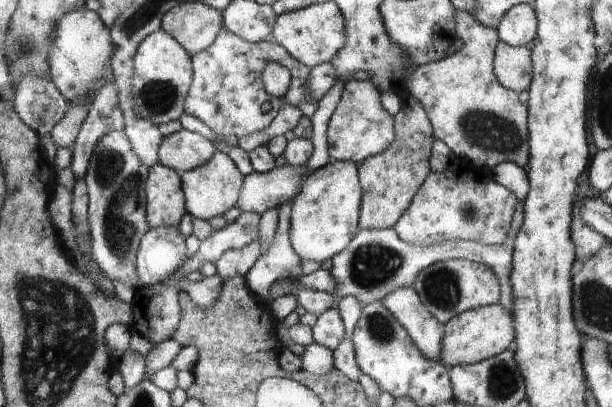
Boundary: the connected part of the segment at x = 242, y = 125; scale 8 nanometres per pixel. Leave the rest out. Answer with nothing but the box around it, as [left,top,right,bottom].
[185,25,313,140]

